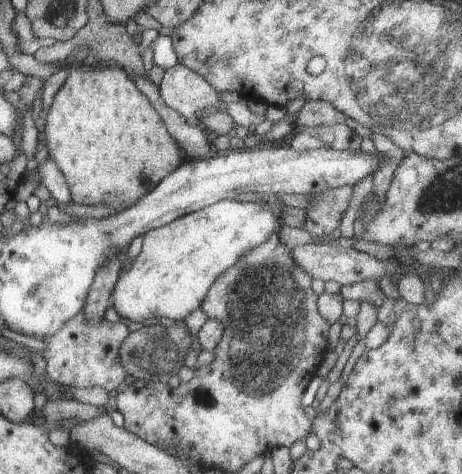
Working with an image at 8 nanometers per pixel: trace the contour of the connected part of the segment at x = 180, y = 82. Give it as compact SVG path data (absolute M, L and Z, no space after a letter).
M178 64L165 72L159 91L162 100L191 125L198 124L196 113L204 108L214 110L214 104L227 108L226 103L220 104L219 91L184 65Z

